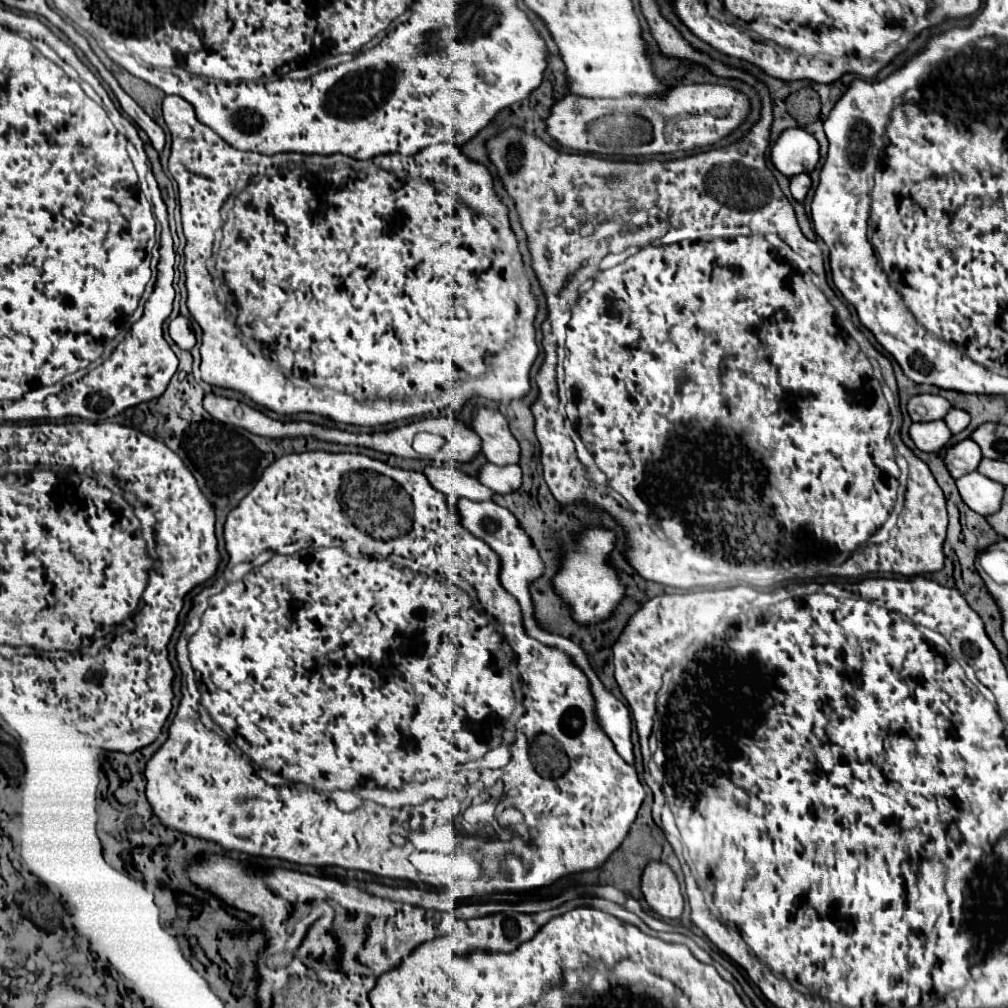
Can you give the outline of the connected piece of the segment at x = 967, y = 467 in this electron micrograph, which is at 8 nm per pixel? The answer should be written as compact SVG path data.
M964 439L964 441L948 447L944 453L946 469L954 479L958 479L970 471L976 471L980 459L982 459L980 447L972 439Z

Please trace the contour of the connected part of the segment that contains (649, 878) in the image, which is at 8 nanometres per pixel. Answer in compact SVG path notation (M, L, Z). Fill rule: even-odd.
M648 863L642 873L642 895L650 909L662 919L678 919L682 915L684 897L680 883L666 863Z

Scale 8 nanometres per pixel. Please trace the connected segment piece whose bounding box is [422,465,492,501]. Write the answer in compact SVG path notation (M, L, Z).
M428 465L422 469L422 473L426 475L428 483L452 497L466 497L472 501L488 501L492 499L492 491L488 487L482 487L482 483L478 483L478 479L454 469L454 467L434 467Z

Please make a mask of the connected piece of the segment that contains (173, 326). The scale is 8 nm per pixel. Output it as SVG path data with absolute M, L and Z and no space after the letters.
M178 315L176 319L172 319L168 333L170 333L172 341L174 341L180 349L190 351L190 349L194 347L194 343L196 343L196 337L194 337L194 331L192 331L192 327L190 327L188 317Z

